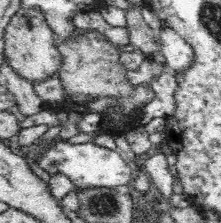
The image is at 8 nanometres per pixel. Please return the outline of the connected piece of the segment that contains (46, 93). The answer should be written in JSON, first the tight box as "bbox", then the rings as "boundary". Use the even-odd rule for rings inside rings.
{"bbox":[32,71,80,116],"boundary":[[[55,71],[50,77],[33,81],[32,87],[45,111],[49,110],[65,116],[80,102],[74,100],[62,84],[60,71]],[[60,107],[63,107],[61,111],[59,110]]]}

